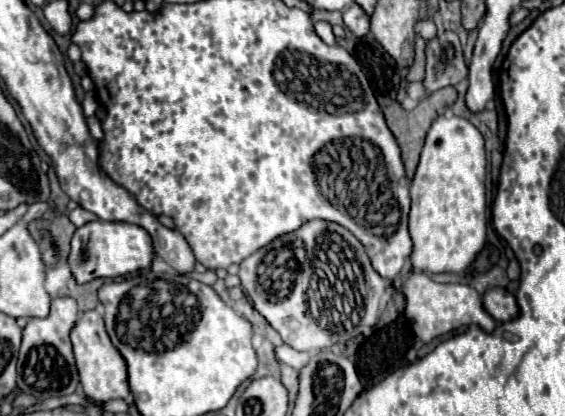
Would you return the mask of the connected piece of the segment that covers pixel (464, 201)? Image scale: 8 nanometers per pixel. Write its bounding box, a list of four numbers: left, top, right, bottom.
[408,115,486,273]

